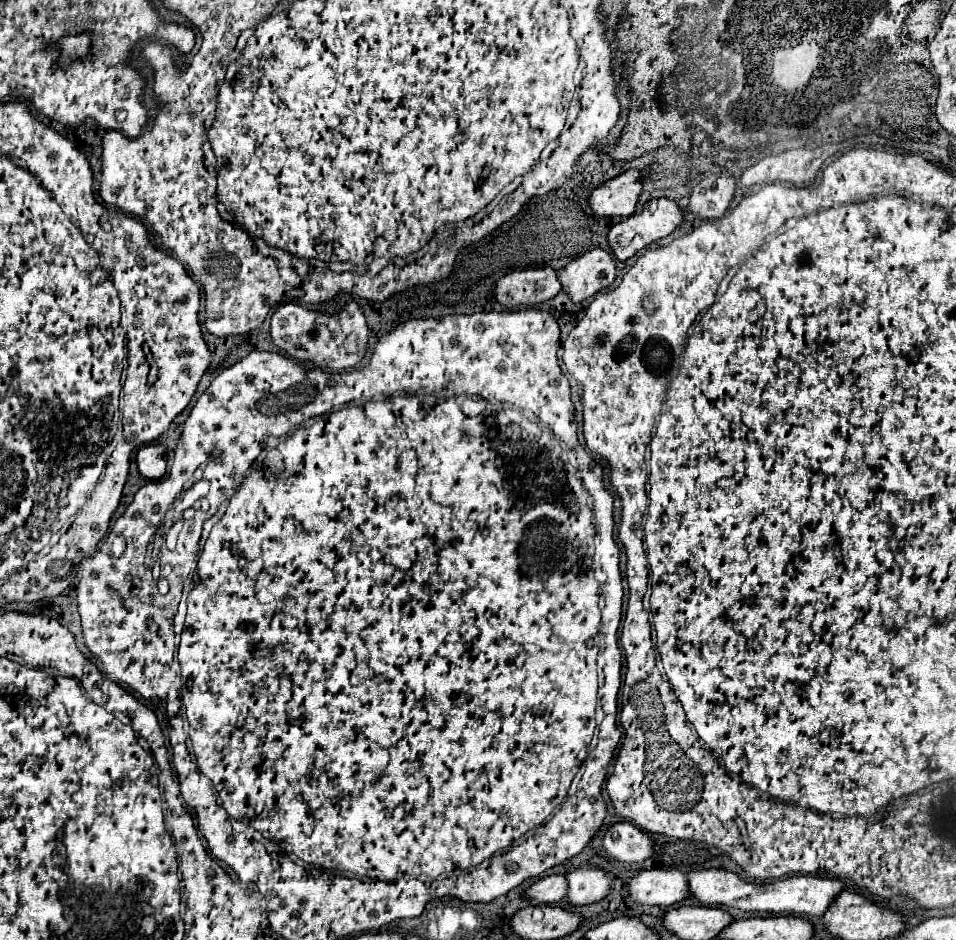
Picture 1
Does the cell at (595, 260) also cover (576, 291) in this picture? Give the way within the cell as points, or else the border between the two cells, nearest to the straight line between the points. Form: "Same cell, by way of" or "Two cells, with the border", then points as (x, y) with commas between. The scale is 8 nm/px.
Same cell, by way of (576, 288)

